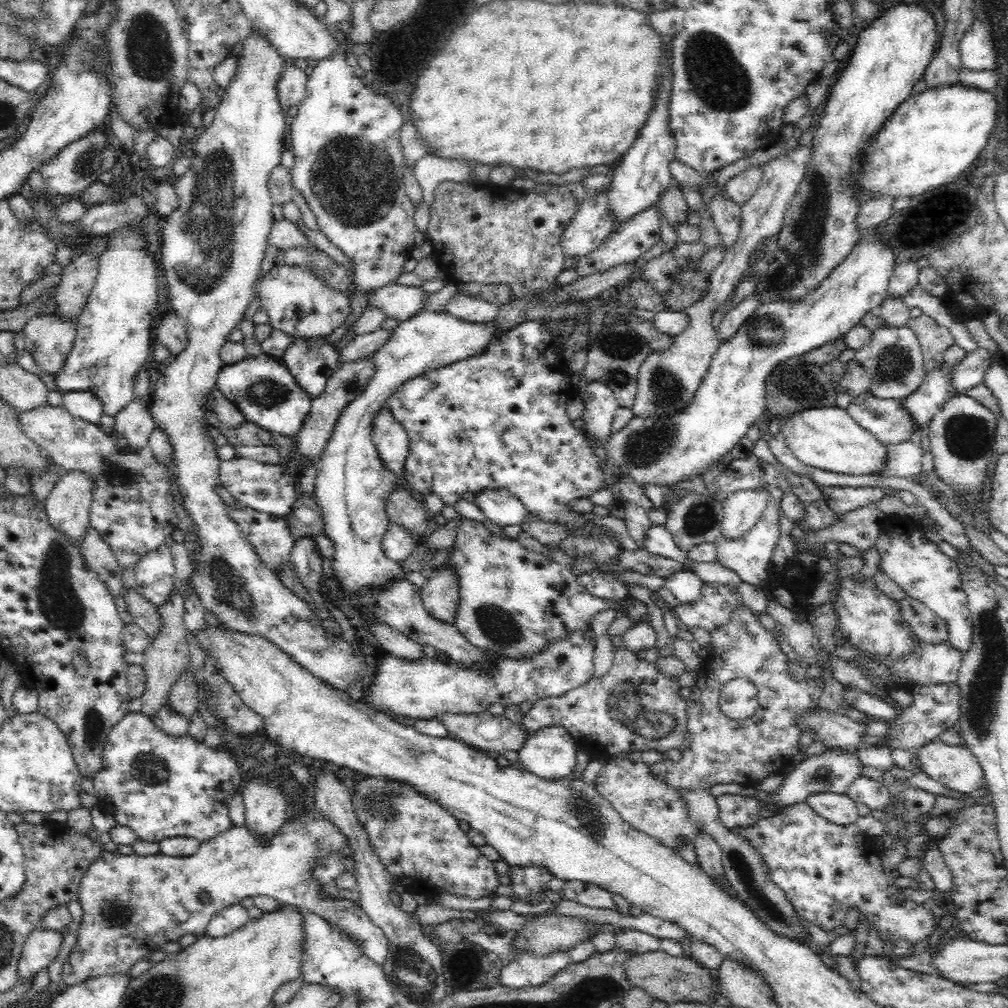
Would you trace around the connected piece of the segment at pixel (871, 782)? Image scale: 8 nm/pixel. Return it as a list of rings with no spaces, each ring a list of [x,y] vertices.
[[[864,775],[856,777],[846,789],[845,795],[855,803],[862,802],[871,810],[883,810],[889,803],[886,785]]]

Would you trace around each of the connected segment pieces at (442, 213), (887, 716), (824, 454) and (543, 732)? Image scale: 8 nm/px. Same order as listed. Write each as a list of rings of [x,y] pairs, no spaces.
[[[577,182],[561,185],[548,184],[548,196],[544,187],[534,191],[517,191],[492,183],[460,183],[456,188],[437,188],[433,201],[428,206],[431,219],[425,236],[432,244],[431,258],[441,266],[443,273],[450,273],[455,282],[480,284],[508,284],[515,298],[529,297],[549,290],[556,284],[558,276],[570,266],[563,255],[560,237],[580,210],[587,198],[585,190]]]
[[[845,687],[844,697],[846,697],[846,701],[852,704],[854,708],[866,715],[884,719],[889,723],[894,722],[898,718],[899,708],[888,699],[868,694],[862,690],[848,689],[848,687]]]
[[[840,407],[812,408],[781,418],[782,435],[796,459],[807,466],[847,476],[882,475],[888,463],[888,445],[857,423]]]
[[[561,726],[540,729],[527,736],[517,750],[524,771],[548,782],[567,779],[576,768],[575,740]]]

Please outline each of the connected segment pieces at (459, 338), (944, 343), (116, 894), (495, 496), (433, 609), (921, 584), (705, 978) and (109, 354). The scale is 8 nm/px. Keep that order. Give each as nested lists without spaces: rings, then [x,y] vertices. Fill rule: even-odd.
[[[445,310],[420,311],[390,331],[388,340],[371,355],[373,371],[360,394],[349,400],[337,416],[316,466],[313,491],[322,514],[322,534],[328,537],[334,548],[330,572],[342,594],[348,595],[350,603],[356,604],[359,617],[369,622],[378,622],[378,618],[369,604],[361,604],[359,595],[380,592],[384,586],[404,580],[407,574],[402,566],[390,560],[381,550],[390,524],[384,504],[398,480],[384,469],[373,443],[372,428],[376,414],[387,408],[388,398],[394,396],[408,380],[474,356],[487,347],[492,337],[497,336],[491,323],[467,323]]]
[[[924,313],[917,318],[910,317],[906,321],[906,326],[916,334],[919,340],[925,374],[936,368],[945,367],[944,352],[955,343],[950,331],[938,325],[932,316]]]
[[[310,811],[297,819],[287,819],[276,838],[272,838],[268,844],[256,840],[242,825],[232,826],[226,832],[204,841],[192,856],[164,856],[159,852],[140,856],[136,853],[124,855],[118,850],[102,851],[88,865],[76,891],[76,899],[82,906],[82,922],[76,930],[76,944],[62,966],[62,984],[70,987],[96,976],[128,972],[139,961],[147,961],[152,952],[161,951],[170,942],[178,943],[184,934],[203,936],[205,927],[215,914],[250,896],[270,896],[278,900],[280,906],[289,904],[302,912],[314,911],[324,921],[340,926],[340,930],[354,933],[363,942],[366,957],[383,970],[389,954],[389,941],[384,931],[368,918],[364,910],[355,910],[357,904],[354,901],[330,897],[324,893],[323,884],[314,884],[309,880],[309,872],[316,860],[340,849],[346,853],[344,871],[354,873],[345,838],[317,811]]]
[[[507,489],[488,490],[476,494],[476,507],[500,527],[522,524],[528,512],[523,503]]]
[[[443,565],[430,574],[430,578],[419,588],[426,613],[443,624],[454,624],[460,595],[457,577],[452,567]]]
[[[886,517],[880,525],[879,535],[874,544],[880,558],[876,573],[881,572],[888,577],[901,590],[901,596],[917,600],[944,620],[948,642],[966,652],[972,644],[973,625],[961,571],[956,565],[958,561],[940,552],[938,544],[928,540],[925,528],[912,517]]]
[[[662,950],[650,951],[632,956],[630,960],[626,960],[624,964],[622,964],[622,969],[624,969],[624,975],[626,976],[626,979],[628,979],[630,987],[642,990],[652,999],[660,999],[666,1003],[678,1001],[692,1001],[702,1004],[716,1003],[716,999],[714,997],[710,997],[710,992],[712,992],[712,980],[714,980],[714,978],[710,976],[710,971],[698,965],[690,959],[688,955],[669,956]]]
[[[140,219],[124,223],[107,235],[104,250],[99,254],[99,270],[88,302],[77,318],[77,331],[70,352],[55,372],[55,390],[61,394],[68,392],[91,392],[96,395],[104,409],[104,414],[114,417],[133,399],[136,378],[144,370],[151,347],[150,332],[158,308],[158,260],[150,250],[146,238],[146,228]]]

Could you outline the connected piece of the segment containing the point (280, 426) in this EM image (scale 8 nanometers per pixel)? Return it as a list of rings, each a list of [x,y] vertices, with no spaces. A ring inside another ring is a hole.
[[[264,353],[224,365],[217,376],[217,389],[242,412],[248,423],[292,438],[303,427],[303,420],[311,405],[309,396],[299,387],[291,372],[283,365],[282,359]]]

